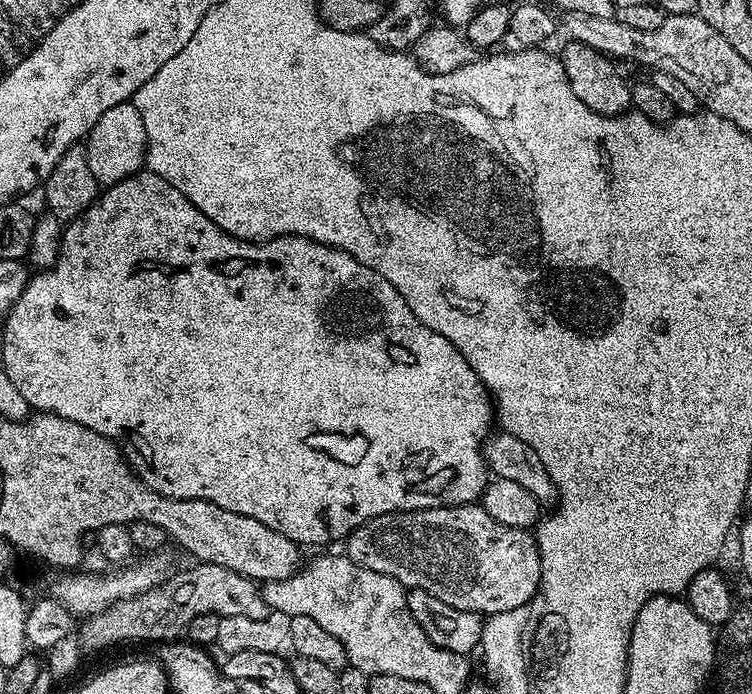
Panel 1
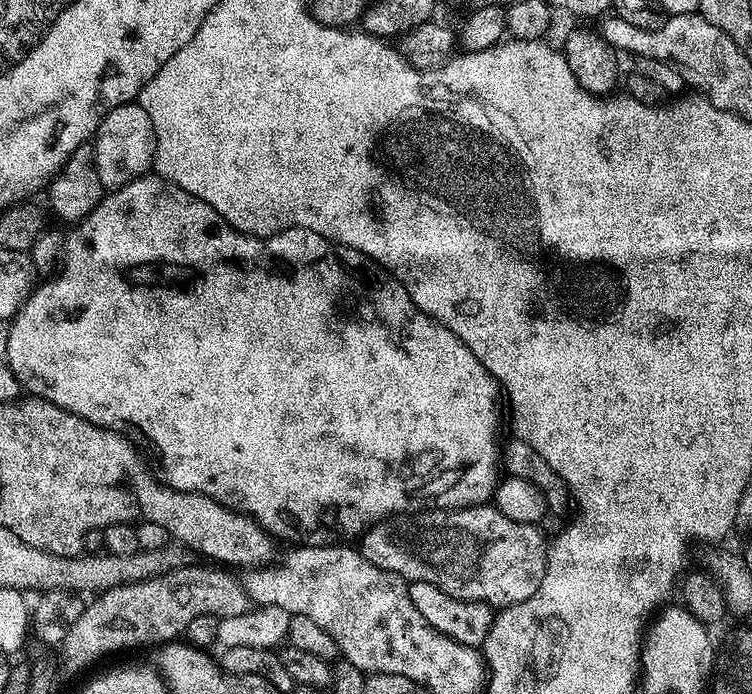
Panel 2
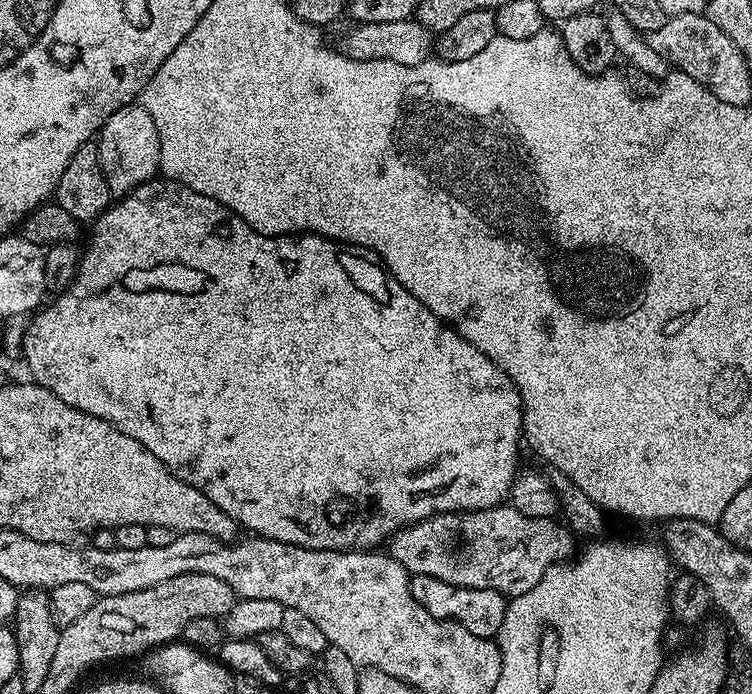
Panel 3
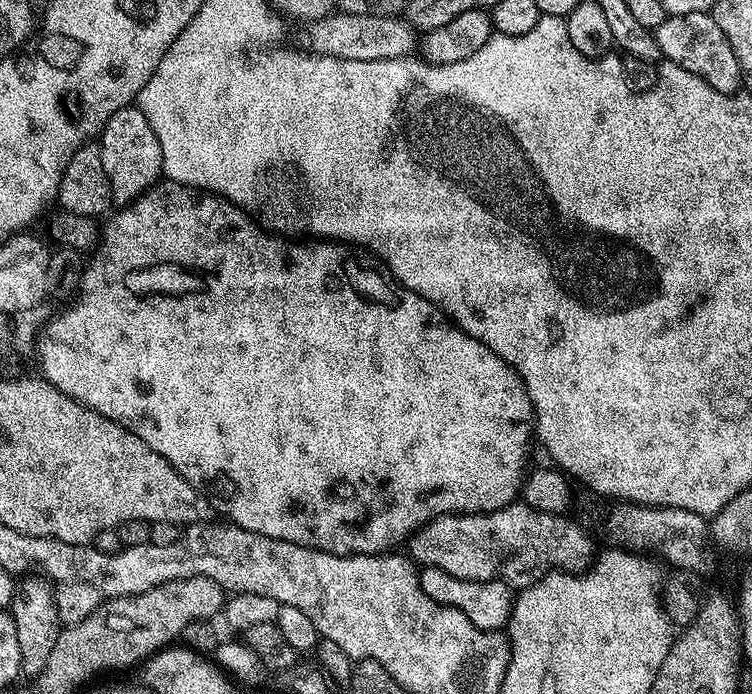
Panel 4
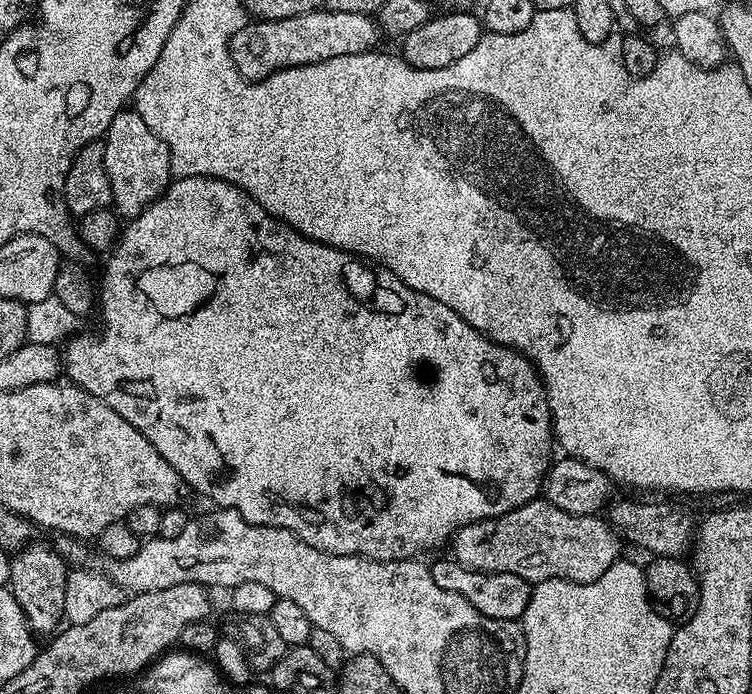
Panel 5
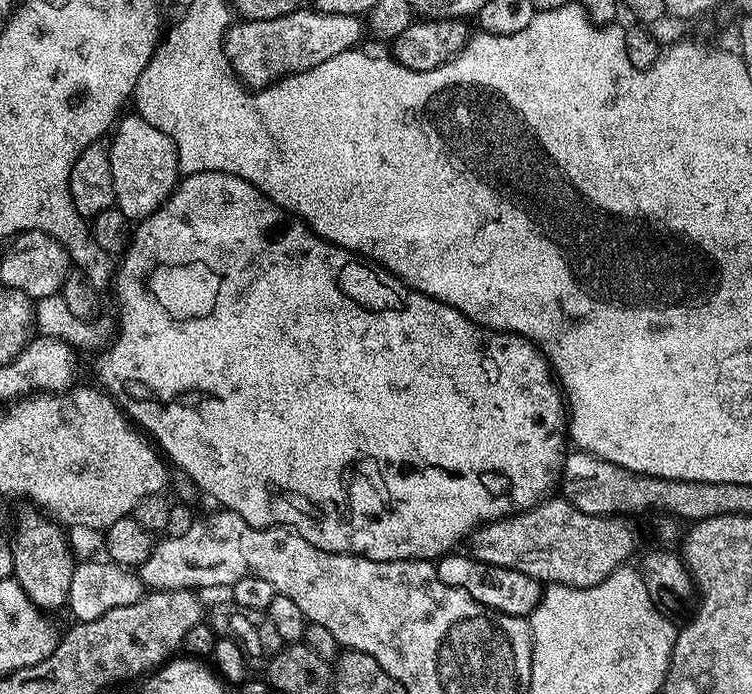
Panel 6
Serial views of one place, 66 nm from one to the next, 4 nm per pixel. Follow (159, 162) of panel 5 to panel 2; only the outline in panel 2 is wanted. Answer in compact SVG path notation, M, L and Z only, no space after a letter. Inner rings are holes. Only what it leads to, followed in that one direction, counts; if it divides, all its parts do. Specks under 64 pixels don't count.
M122 102L116 108L111 108L102 118L102 122L96 125L94 137L94 162L98 170L98 178L102 178L102 186L105 190L115 190L134 182L139 176L147 176L153 171L156 158L156 135L154 126L150 122L150 114L142 110L139 102Z

